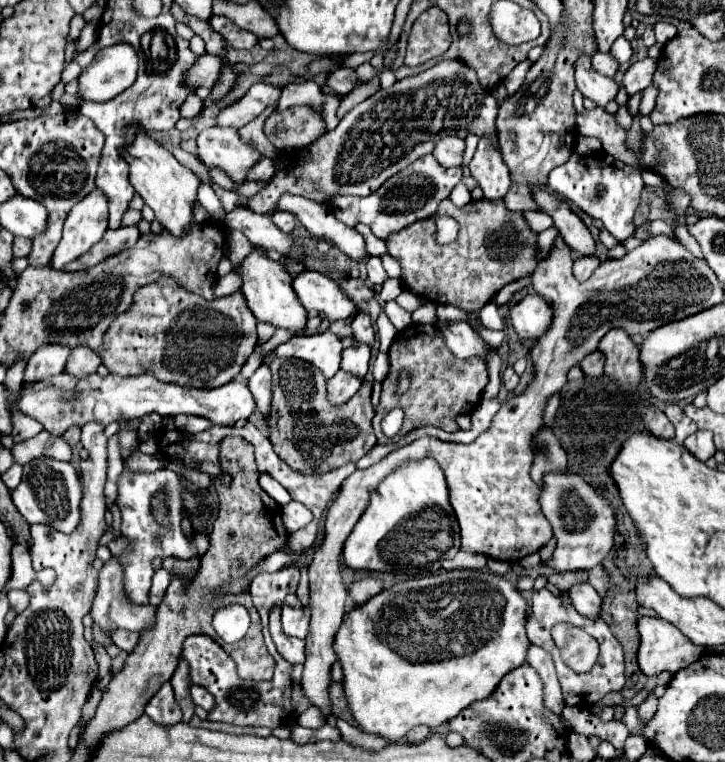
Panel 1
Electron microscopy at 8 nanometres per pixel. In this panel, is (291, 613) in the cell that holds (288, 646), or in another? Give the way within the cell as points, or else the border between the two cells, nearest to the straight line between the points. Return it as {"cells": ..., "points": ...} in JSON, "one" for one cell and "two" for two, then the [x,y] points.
{"cells":"two","points":[[281,607],[281,624],[283,630],[285,631],[285,634],[291,635],[292,637],[298,639],[305,640]]}

